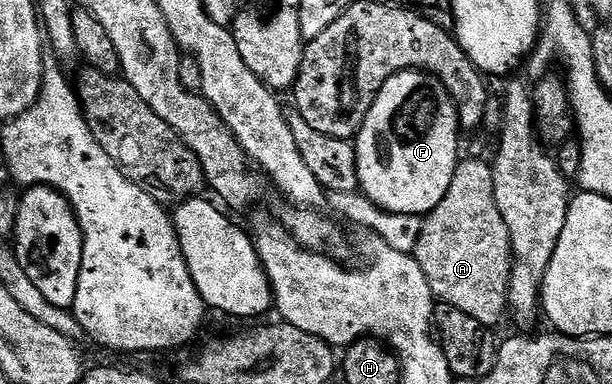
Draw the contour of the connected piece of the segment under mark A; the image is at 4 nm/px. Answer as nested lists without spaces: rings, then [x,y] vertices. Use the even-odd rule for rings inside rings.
[[[474,156],[458,161],[447,196],[439,200],[430,214],[424,215],[415,257],[438,303],[459,308],[459,312],[467,312],[467,316],[479,320],[479,324],[493,328],[507,314],[509,277],[513,275],[513,245],[509,242],[507,224],[499,212],[499,204],[495,204],[492,165],[488,161],[480,162],[479,158]]]

